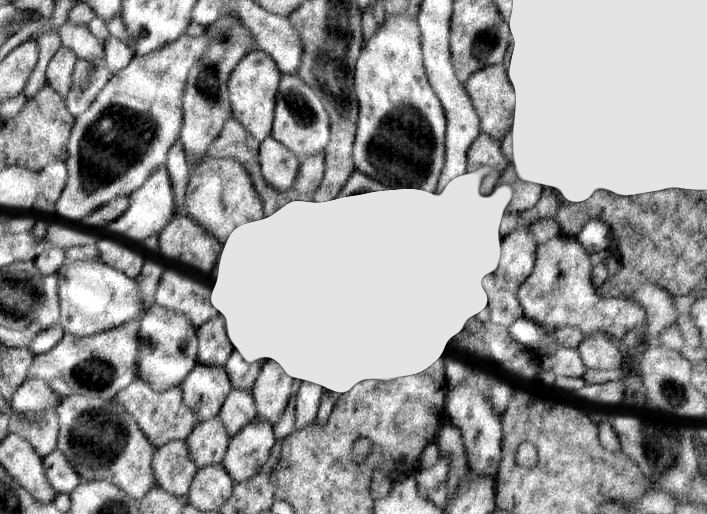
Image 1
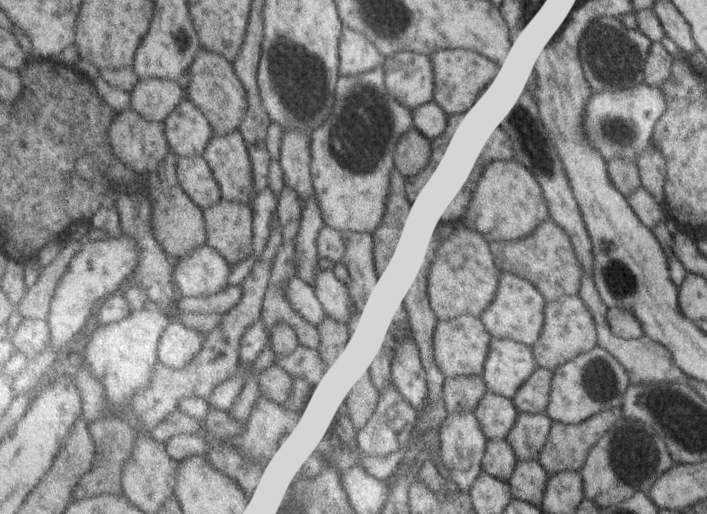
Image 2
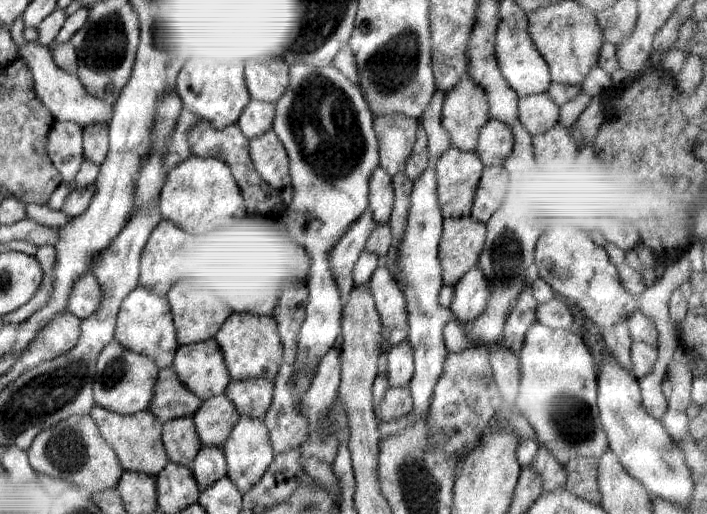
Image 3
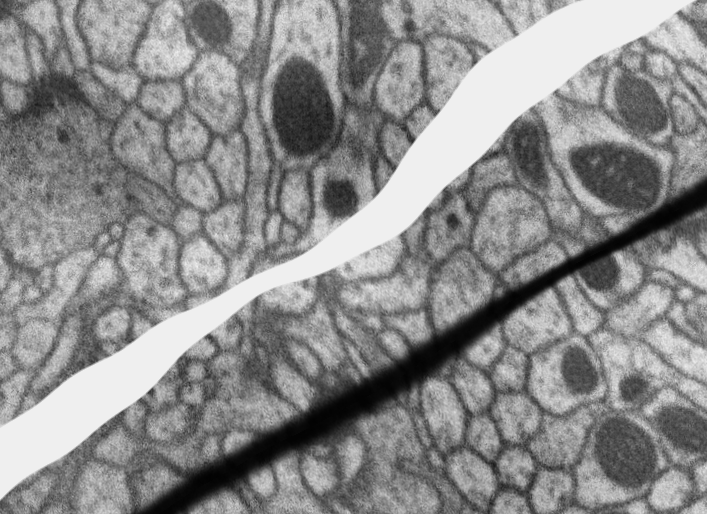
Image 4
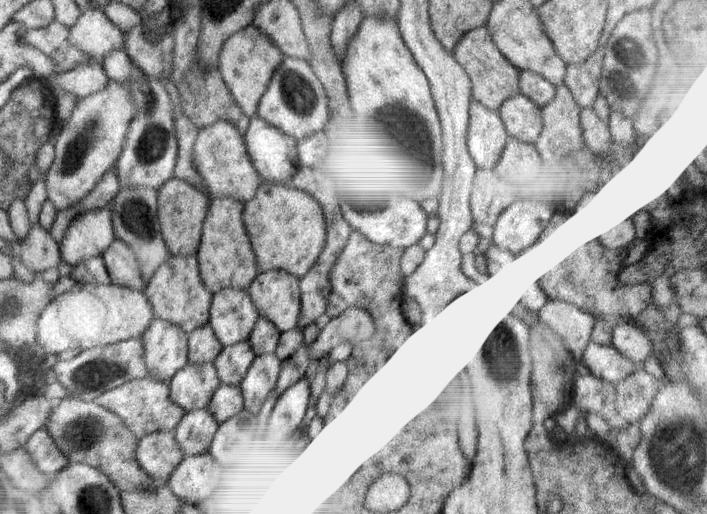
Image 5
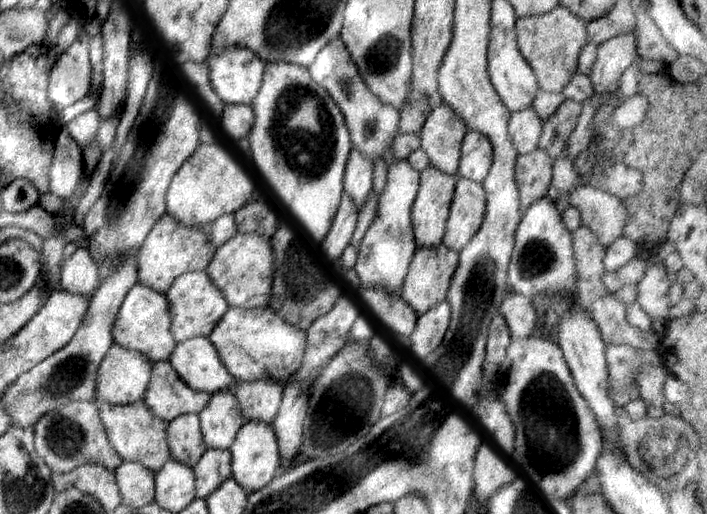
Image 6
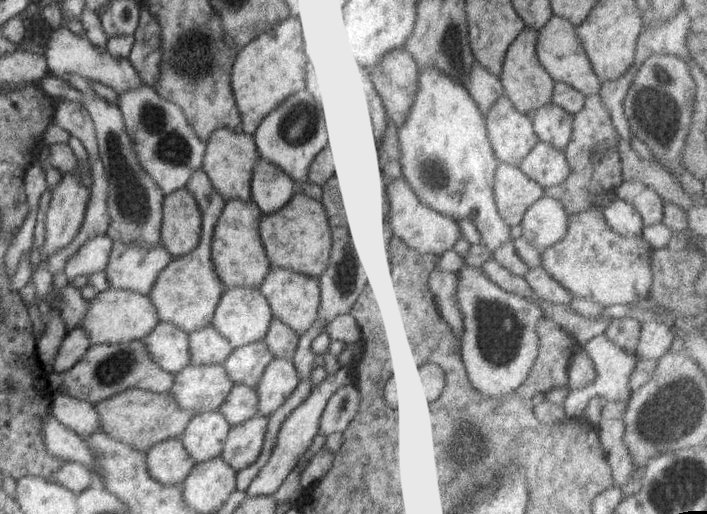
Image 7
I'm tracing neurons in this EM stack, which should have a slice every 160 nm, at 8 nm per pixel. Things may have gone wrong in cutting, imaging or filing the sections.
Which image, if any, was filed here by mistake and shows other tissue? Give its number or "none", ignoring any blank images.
none

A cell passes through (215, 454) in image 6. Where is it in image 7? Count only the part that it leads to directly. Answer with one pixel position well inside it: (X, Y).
(241, 406)

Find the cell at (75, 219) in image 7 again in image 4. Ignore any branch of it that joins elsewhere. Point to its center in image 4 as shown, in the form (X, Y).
(612, 176)

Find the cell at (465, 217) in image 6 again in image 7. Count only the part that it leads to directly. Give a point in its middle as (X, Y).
(547, 165)

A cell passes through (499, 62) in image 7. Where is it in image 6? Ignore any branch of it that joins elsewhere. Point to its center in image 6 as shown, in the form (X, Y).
(433, 11)

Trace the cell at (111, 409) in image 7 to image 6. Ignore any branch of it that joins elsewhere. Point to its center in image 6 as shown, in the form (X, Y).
(139, 436)

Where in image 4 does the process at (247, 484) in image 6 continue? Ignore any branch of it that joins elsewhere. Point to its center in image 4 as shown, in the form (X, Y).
(444, 413)

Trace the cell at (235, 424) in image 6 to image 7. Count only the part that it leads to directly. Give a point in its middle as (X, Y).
(246, 366)

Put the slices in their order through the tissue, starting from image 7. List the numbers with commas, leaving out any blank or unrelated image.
7, 5, 1, 4, 2, 3, 6

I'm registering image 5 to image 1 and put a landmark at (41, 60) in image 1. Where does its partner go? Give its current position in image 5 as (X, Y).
(30, 42)

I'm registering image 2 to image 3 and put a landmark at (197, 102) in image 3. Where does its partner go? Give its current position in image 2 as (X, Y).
(521, 110)

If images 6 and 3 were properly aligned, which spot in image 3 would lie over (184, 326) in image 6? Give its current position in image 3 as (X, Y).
(173, 334)

